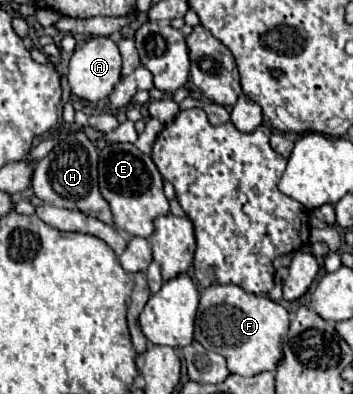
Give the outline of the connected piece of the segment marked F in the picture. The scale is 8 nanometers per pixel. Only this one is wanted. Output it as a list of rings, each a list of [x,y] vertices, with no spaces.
[[[210,285],[208,289],[204,289],[200,293],[200,305],[198,305],[194,325],[196,325],[194,339],[200,345],[204,345],[208,351],[220,353],[226,359],[230,373],[236,373],[242,377],[252,377],[262,371],[274,371],[276,365],[280,363],[282,337],[288,333],[290,315],[280,303],[272,301],[268,295],[254,295],[254,293],[244,291],[238,285]]]

